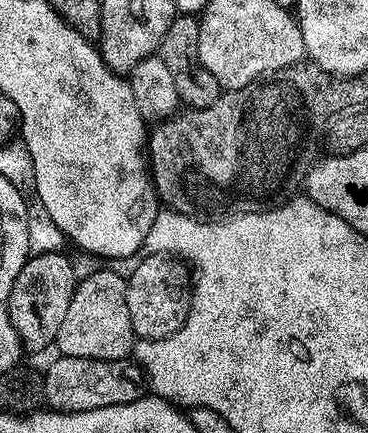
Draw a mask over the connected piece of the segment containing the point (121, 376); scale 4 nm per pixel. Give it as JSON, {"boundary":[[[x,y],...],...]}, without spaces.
{"boundary":[[[54,356],[54,361],[43,369],[45,383],[44,404],[59,413],[95,411],[99,407],[115,407],[135,403],[146,396],[147,382],[141,366],[132,360],[100,361],[78,357]]]}

